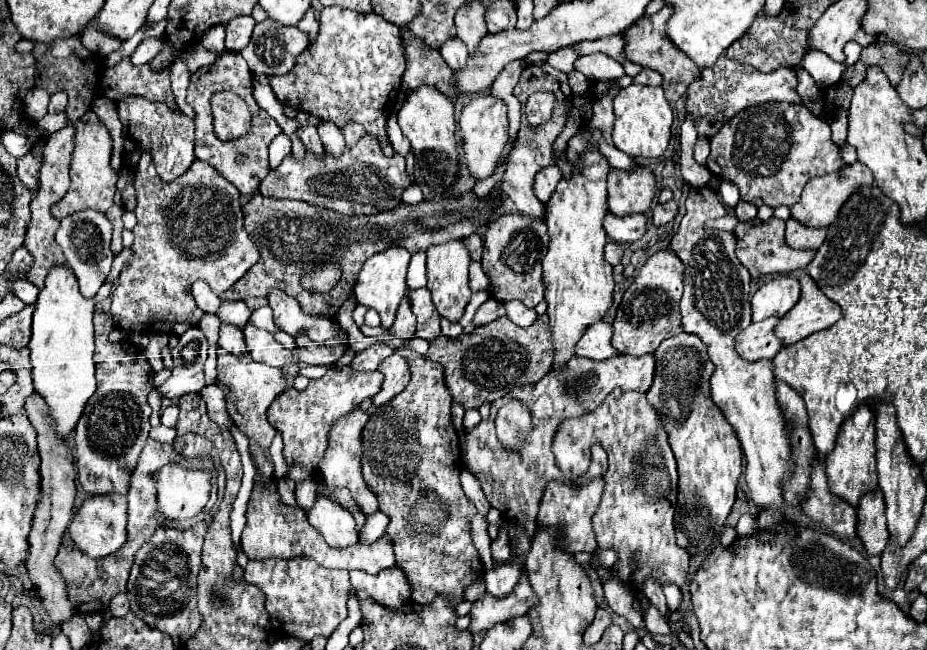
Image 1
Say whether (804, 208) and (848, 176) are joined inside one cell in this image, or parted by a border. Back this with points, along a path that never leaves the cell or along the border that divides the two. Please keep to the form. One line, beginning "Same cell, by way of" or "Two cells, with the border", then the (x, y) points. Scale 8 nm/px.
Same cell, by way of (827, 193)

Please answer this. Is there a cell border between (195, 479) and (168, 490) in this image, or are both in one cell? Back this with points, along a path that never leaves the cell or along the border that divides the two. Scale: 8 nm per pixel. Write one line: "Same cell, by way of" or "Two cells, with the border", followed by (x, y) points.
Same cell, by way of (190, 493)

